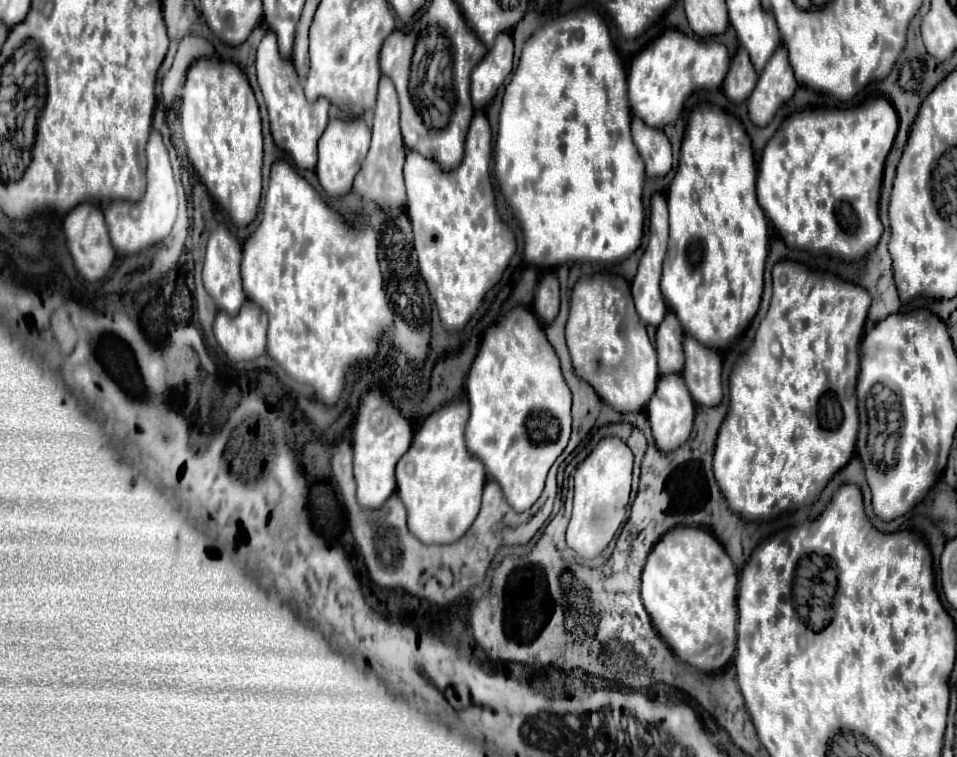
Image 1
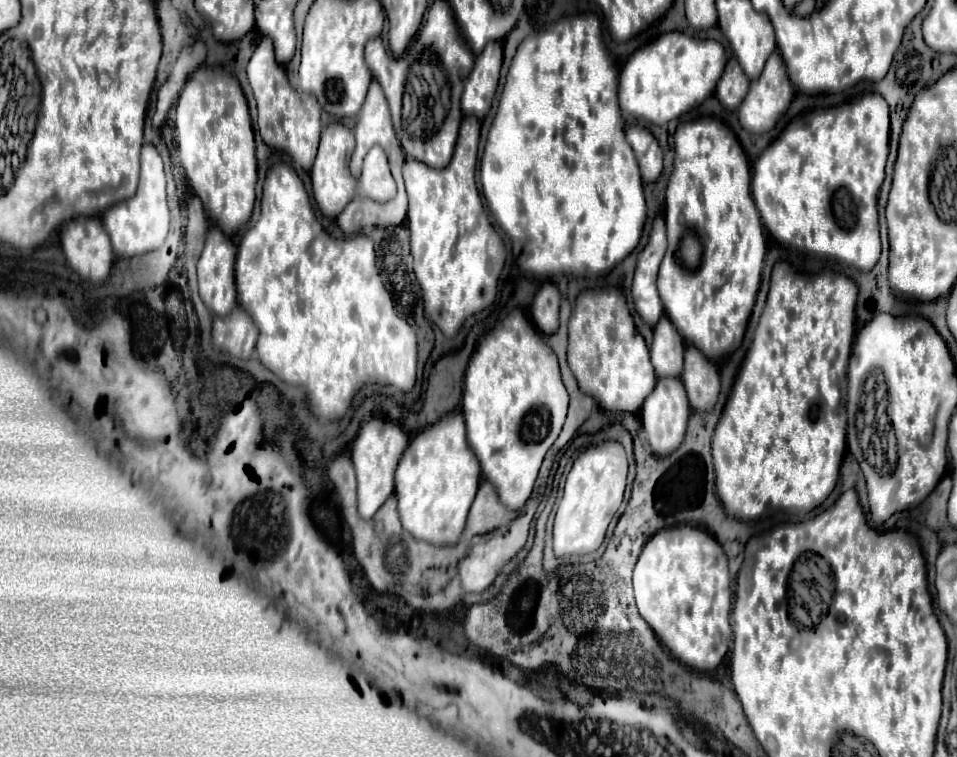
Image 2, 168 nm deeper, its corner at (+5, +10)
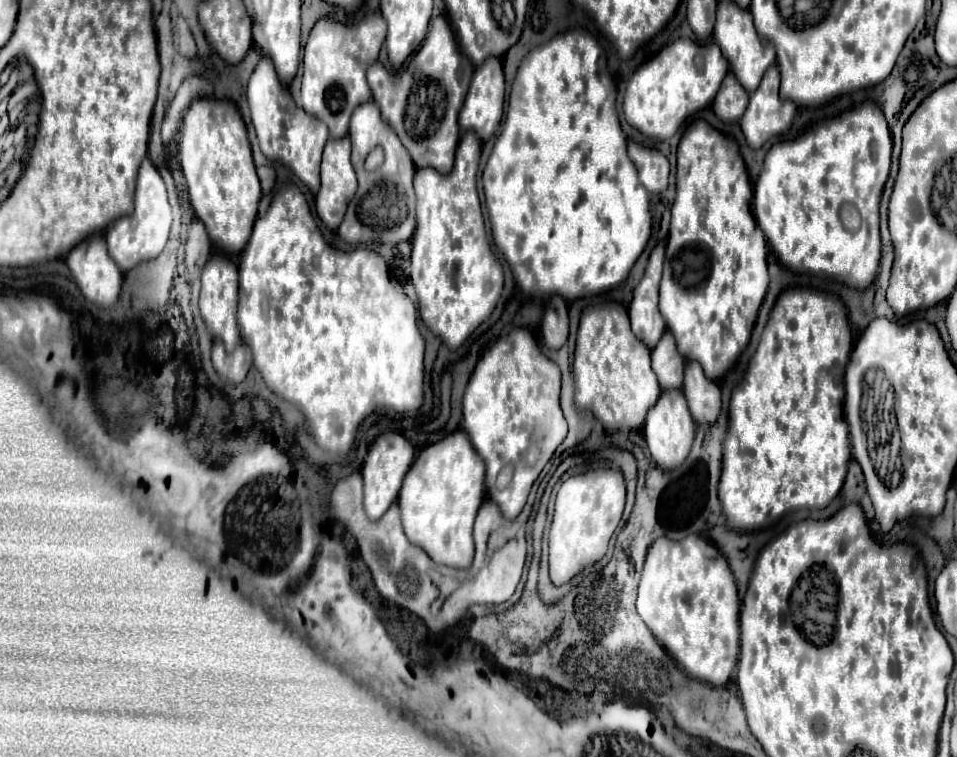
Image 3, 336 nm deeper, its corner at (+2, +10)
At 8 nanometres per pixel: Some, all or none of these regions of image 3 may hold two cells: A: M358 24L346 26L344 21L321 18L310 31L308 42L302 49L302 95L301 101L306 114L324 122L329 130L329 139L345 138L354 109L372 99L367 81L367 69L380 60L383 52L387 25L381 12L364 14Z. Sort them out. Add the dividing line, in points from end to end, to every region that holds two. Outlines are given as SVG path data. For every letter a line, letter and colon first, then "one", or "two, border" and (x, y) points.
A: one

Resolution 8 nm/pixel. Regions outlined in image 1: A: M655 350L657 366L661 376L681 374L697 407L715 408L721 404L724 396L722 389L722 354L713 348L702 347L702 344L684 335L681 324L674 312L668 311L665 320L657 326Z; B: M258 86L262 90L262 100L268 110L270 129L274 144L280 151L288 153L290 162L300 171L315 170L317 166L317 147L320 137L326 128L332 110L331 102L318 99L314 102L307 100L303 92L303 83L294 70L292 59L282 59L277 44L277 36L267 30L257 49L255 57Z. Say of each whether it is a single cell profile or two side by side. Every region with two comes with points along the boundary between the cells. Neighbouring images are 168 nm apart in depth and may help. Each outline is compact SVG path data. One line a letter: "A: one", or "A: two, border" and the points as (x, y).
A: two, border (685, 335), (682, 339), (684, 366), (681, 373)
B: one

